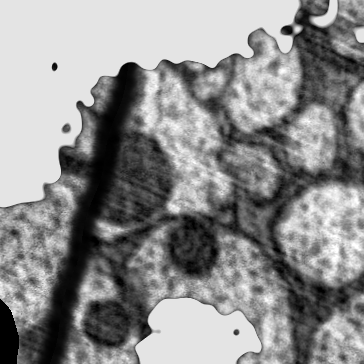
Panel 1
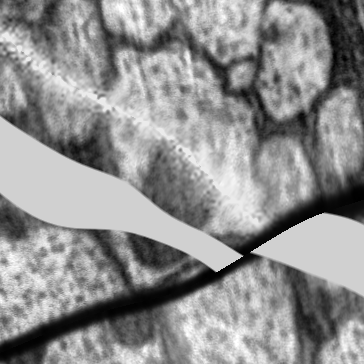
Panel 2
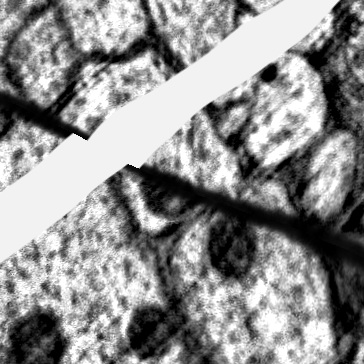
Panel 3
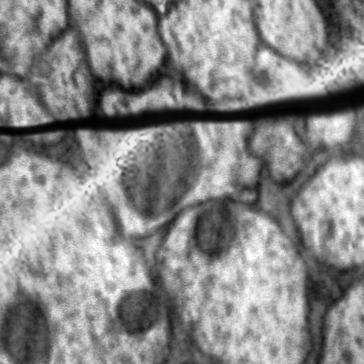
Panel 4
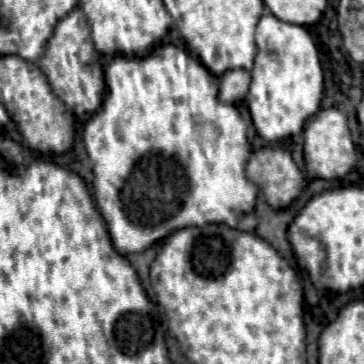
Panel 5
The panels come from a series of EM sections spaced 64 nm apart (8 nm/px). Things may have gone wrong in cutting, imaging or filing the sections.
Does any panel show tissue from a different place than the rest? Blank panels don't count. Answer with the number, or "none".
none

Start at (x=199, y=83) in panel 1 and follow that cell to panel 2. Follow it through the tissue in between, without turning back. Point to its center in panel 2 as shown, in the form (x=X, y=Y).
(x=240, y=75)

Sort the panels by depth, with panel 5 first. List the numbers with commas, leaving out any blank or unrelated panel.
5, 2, 4, 3, 1

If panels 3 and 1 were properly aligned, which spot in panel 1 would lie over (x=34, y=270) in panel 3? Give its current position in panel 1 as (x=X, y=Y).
(x=46, y=277)

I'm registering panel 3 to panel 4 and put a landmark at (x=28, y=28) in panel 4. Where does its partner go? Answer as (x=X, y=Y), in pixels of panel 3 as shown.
(x=10, y=8)

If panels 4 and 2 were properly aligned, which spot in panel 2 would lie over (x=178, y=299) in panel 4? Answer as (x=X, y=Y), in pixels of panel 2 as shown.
(x=170, y=315)

